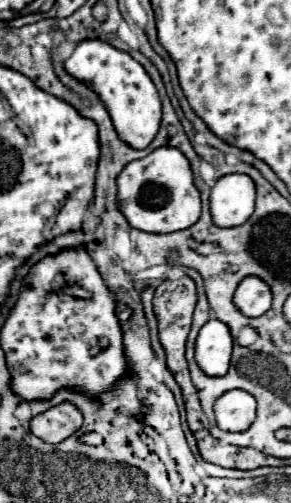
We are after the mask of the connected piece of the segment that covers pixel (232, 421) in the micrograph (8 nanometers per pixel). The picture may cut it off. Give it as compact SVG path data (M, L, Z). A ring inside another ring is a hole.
M228 390L216 404L216 424L226 432L244 432L256 418L256 400L244 390Z

